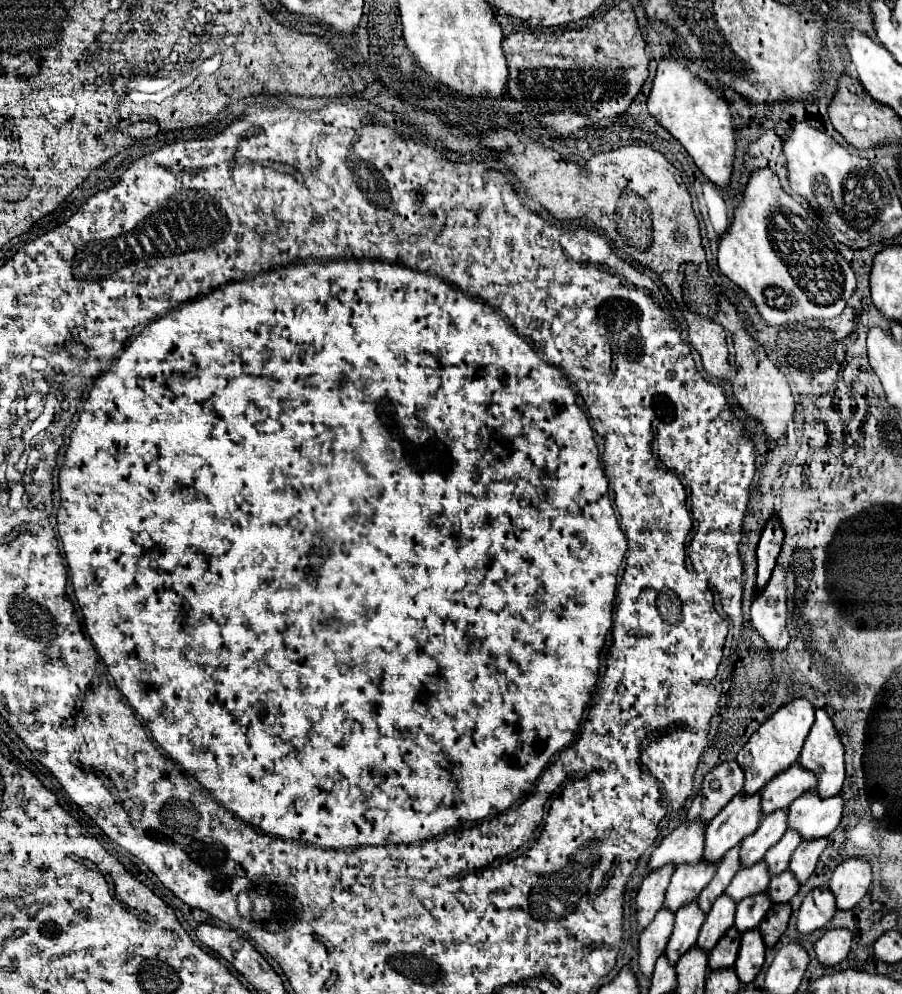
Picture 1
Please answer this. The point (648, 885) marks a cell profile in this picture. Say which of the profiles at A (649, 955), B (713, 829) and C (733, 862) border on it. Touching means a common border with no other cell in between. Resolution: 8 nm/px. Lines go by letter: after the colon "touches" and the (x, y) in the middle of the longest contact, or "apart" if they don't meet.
A: touches (651, 920)
B: apart
C: apart

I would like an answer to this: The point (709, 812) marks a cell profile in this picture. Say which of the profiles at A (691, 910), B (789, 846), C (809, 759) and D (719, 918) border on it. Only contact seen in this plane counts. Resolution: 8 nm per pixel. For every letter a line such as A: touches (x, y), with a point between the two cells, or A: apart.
A: apart
B: apart
C: apart
D: apart

